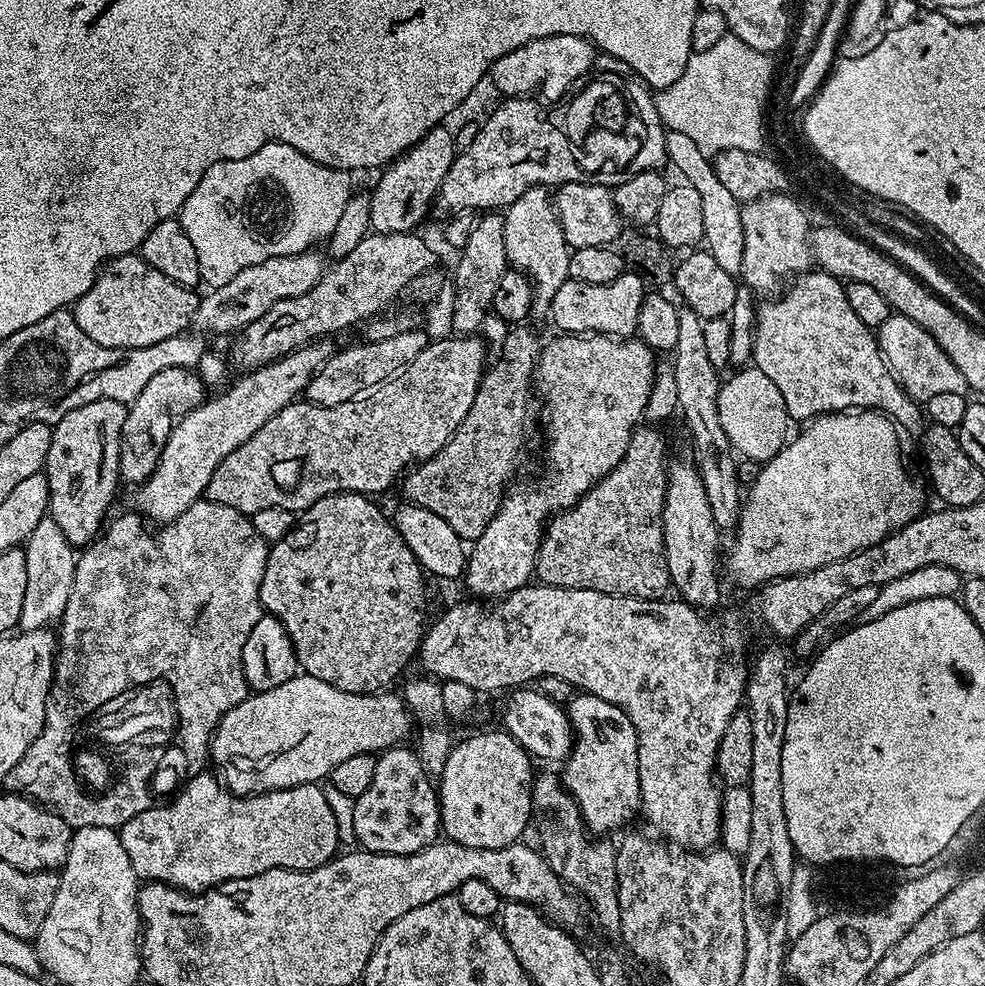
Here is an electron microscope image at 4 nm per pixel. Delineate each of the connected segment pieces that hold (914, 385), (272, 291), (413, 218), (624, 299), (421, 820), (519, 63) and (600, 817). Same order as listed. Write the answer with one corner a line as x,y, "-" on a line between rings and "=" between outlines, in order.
894,314
886,318
886,322
882,322
882,326
876,332
876,341
880,344
880,353
884,355
892,377
912,400
927,402
937,394
965,394
969,391
962,370
958,370
958,366
950,362
942,346
938,346
936,339
926,330
922,330
918,322
=
316,250
299,252
296,256
279,256
266,262
258,262
254,266
246,266
246,270
238,270
226,286
218,286
200,296
200,305
194,312
192,328
197,333
213,332
216,336
224,336
227,332
239,333
241,328
250,326
254,318
262,318
270,306
282,302
286,298
298,298
298,294
306,294
324,277
326,271
325,257
319,256
=
448,126
431,128
398,160
392,161
379,173
380,181
376,189
371,189
370,222
372,232
398,234
412,232
424,220
428,207
433,207
436,191
442,186
442,178
446,178
446,170
456,161
455,138
453,129
=
627,270
614,278
614,282
606,282
602,286
568,279
562,282
562,286
558,286
558,294
554,294
550,320
553,320
560,327
557,329
564,334
600,332
603,336
628,338
639,329
640,311
644,309
645,295
644,280
=
397,746
379,753
374,779
370,781
366,794
355,797
354,834
356,844
363,851
409,856
437,843
441,835
437,785
424,768
420,753
404,747
408,746
=
554,34
532,40
528,45
518,46
518,50
510,50
510,54
498,58
492,63
490,81
504,98
539,94
548,102
561,100
575,80
584,80
589,75
587,72
591,70
596,56
598,57
596,45
584,36
=
573,695
566,708
575,733
572,753
563,765
562,783
571,792
580,812
584,815
589,833
608,834
611,828
620,828
632,815
640,812
640,783
638,782
638,742
630,718
617,704
606,702
597,696

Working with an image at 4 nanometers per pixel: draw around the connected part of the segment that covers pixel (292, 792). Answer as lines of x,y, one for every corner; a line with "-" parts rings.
208,772
191,776
171,799
164,802
169,804
161,808
148,808
145,812
144,809
137,811
130,822
118,829
122,846
126,846
126,854
130,854
130,862
141,881
168,884
171,888
203,894
220,887
227,880
250,878
275,868
309,872
311,868
327,864
337,855
341,847
338,822
319,783
299,784
277,792
242,797
232,795
215,775
212,777

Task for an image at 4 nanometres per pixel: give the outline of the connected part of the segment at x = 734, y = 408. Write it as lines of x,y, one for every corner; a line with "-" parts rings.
754,366
747,367
732,378
727,377
721,385
718,398
719,424
735,453
767,462
784,447
790,417
778,386

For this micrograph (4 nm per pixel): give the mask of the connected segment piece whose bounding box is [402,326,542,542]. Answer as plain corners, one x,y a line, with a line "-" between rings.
524,326
512,330
504,340
496,365
485,371
470,414
466,414
450,442
403,477
403,499
450,522
465,542
476,541
486,530
504,498
508,472
516,468
520,443
524,440
524,419
528,416
528,395
531,397
534,392
536,359
541,347
541,341
536,341
535,334
527,332

